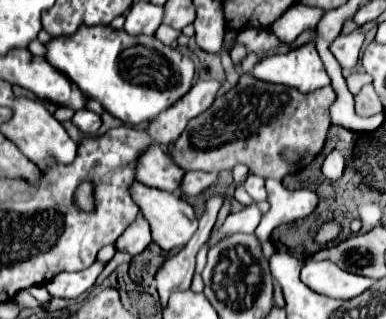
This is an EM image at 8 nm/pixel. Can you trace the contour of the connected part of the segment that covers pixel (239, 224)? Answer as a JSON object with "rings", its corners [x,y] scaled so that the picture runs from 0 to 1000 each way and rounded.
{"rings":[[[658,636],[632,649],[617,668],[596,668],[565,718],[549,718],[549,730],[539,743],[539,774],[560,768],[560,755],[570,755],[601,730],[658,730],[658,718],[674,699],[674,680],[679,680],[679,668]]]}

